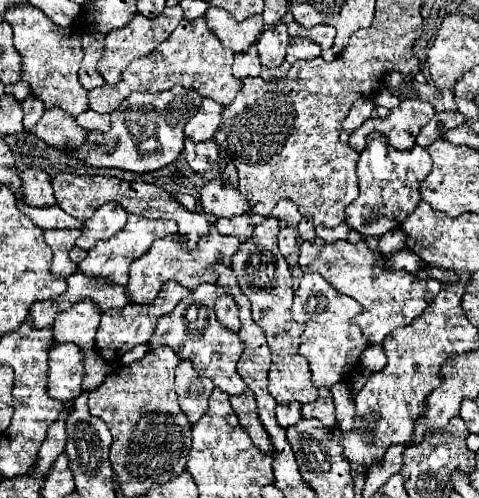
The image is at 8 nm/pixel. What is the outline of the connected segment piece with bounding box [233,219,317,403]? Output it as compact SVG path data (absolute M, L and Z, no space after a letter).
M267 219L265 223L255 227L251 239L247 239L237 255L233 257L233 271L237 275L237 283L243 289L243 295L251 301L251 313L255 323L265 331L269 349L271 349L271 369L269 369L269 393L277 403L313 403L317 399L317 387L311 383L311 371L307 359L299 355L299 343L303 335L303 325L295 323L291 317L293 305L293 281L289 273L289 265L285 257L277 249L279 223L275 219Z

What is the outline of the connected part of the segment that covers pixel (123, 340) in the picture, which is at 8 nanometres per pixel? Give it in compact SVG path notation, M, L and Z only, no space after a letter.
M165 283L159 291L159 295L151 301L151 303L145 303L145 305L137 305L137 303L131 303L123 309L107 309L103 311L103 319L101 319L101 327L97 331L97 353L107 361L107 363L117 363L121 361L121 357L131 351L133 347L141 345L141 343L149 343L149 339L153 337L155 333L155 325L157 325L157 319L167 315L169 311L175 309L175 305L189 295L189 289L179 285L179 283Z

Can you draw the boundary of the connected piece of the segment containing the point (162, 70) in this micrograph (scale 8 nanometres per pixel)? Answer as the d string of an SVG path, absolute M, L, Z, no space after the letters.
M199 17L193 23L183 19L179 23L179 27L171 33L171 37L167 41L163 41L163 45L159 45L151 55L135 59L123 71L121 83L117 83L117 85L105 83L103 87L89 91L91 109L97 113L111 113L111 111L119 109L121 101L133 91L161 93L161 91L167 91L175 85L191 87L201 97L211 97L219 105L225 107L235 99L235 95L241 89L241 79L233 77L233 73L231 73L233 57L235 57L235 53L231 49L225 49L219 43L219 39L213 35L213 31L207 27L205 17Z

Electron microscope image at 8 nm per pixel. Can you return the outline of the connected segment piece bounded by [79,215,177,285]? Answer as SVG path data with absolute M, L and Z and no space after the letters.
M129 215L125 227L113 235L107 241L99 241L89 255L79 263L79 269L89 275L89 277L105 277L117 285L125 285L129 279L129 265L139 259L141 255L145 255L149 251L149 247L153 245L155 239L159 237L167 237L167 235L175 235L177 233L177 223L175 221L163 221L163 219L147 219L147 217L139 217L139 215Z

